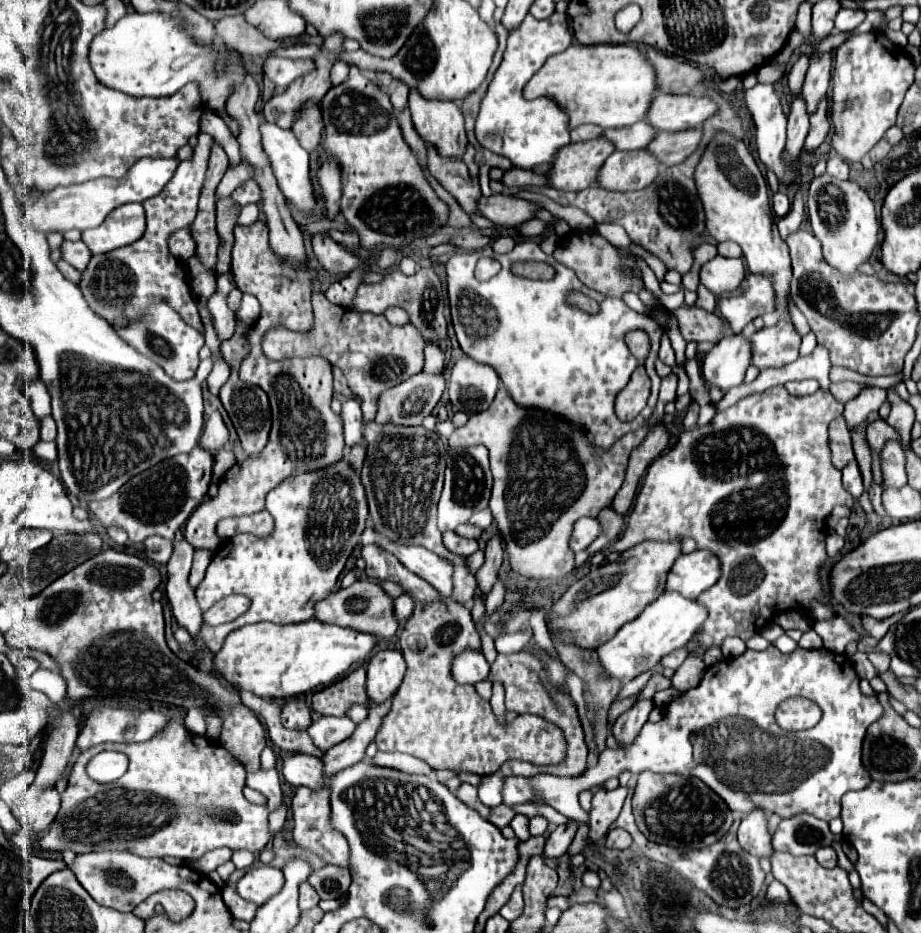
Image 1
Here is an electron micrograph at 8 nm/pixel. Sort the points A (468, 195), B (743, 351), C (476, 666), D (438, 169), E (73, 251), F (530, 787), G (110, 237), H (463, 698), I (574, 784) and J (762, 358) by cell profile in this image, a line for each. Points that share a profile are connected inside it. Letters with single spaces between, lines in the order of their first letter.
A D
B
C
E
F I
G
H
J

